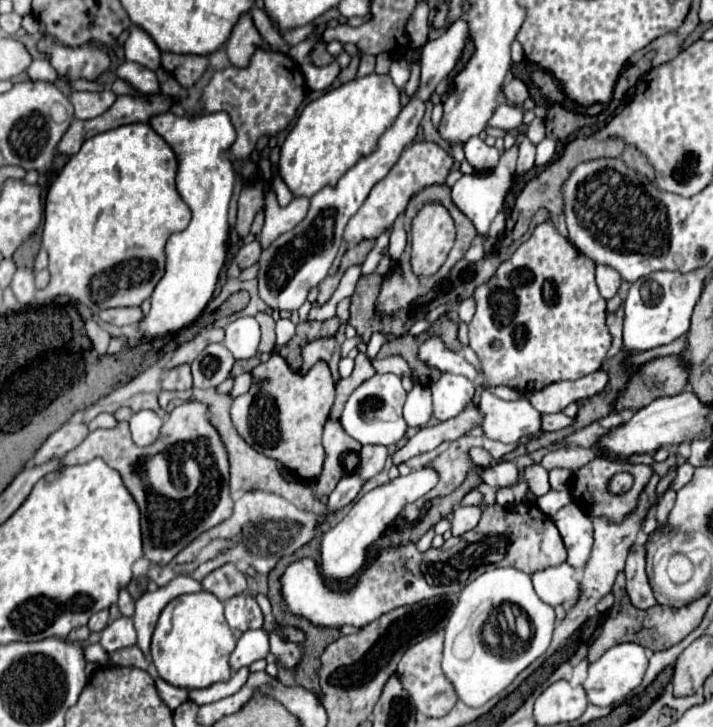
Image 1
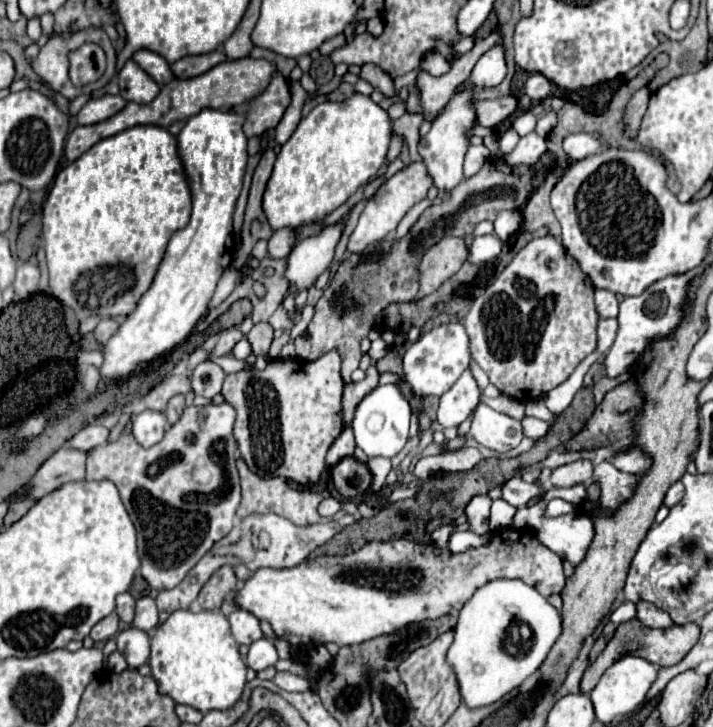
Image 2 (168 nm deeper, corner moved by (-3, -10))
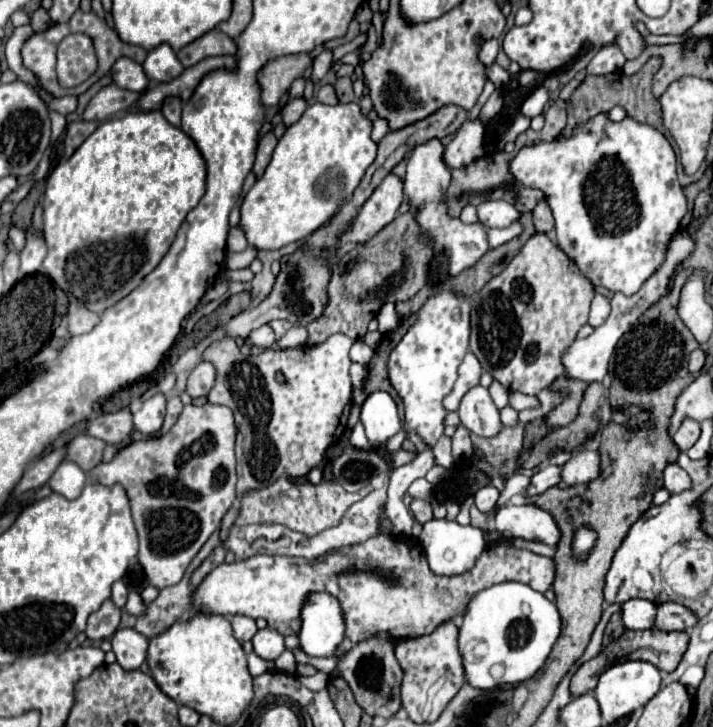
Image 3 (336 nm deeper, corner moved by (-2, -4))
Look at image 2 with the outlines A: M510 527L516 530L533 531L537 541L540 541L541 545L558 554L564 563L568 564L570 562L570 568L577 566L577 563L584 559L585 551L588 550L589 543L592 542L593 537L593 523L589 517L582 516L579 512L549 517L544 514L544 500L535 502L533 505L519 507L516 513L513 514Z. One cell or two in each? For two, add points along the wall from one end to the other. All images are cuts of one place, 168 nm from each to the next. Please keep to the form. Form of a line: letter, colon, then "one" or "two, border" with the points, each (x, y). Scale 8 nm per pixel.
A: one

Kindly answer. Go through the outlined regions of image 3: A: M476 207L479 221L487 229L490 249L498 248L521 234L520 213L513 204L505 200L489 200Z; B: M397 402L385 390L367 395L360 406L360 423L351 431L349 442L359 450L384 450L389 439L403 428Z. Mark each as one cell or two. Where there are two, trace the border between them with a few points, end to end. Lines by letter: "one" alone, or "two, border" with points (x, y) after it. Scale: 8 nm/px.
A: two, border (518, 221), (506, 227), (489, 227), (487, 229)
B: two, border (360, 423), (366, 440), (373, 447)

